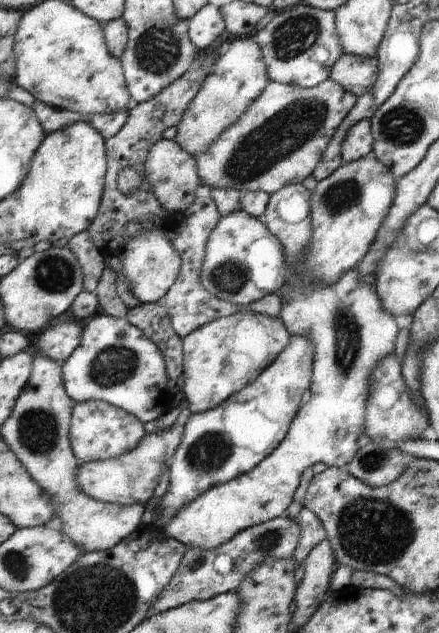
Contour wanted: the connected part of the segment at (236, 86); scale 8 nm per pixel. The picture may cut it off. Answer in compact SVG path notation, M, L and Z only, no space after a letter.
M252 36L239 38L224 47L220 57L212 66L209 76L203 81L195 98L189 102L181 122L177 124L177 134L173 138L187 154L194 159L203 154L228 126L233 126L239 116L249 108L249 104L259 98L267 88L269 78L267 66Z

